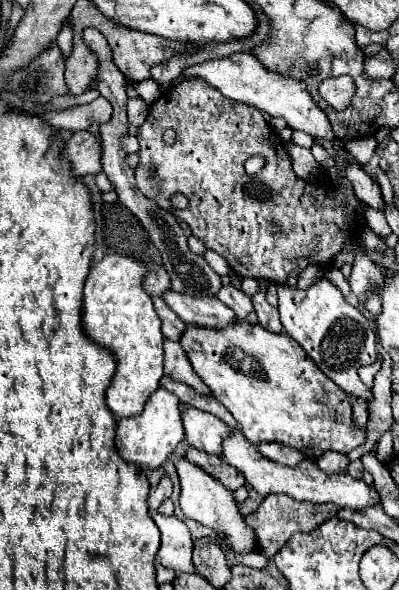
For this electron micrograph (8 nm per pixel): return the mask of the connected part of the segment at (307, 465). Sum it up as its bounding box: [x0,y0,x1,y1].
[222,428,380,508]

